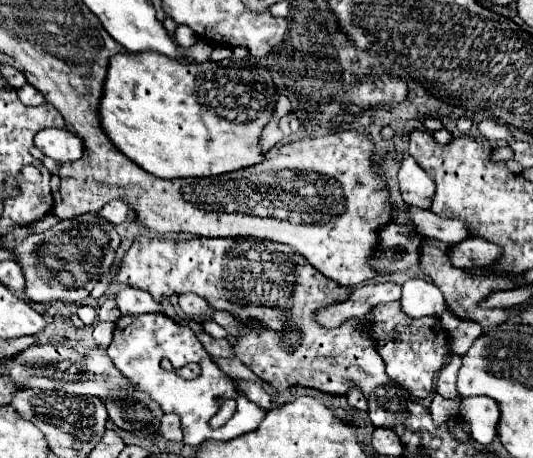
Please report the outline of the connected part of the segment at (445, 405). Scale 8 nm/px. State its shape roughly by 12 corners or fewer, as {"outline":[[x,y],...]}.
{"outline":[[436,394],[430,405],[433,423],[459,417],[459,399]]}

